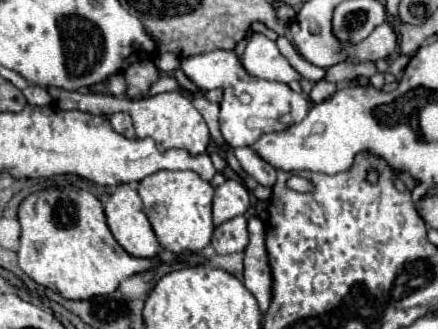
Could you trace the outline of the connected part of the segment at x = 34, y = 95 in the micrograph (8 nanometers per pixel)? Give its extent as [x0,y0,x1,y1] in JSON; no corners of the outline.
[24,85,52,105]

